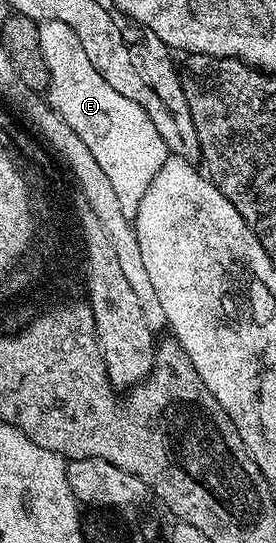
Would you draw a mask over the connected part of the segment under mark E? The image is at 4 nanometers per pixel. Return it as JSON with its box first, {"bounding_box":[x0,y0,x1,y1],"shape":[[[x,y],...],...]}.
{"bounding_box":[39,20,169,219],"shape":[[[49,20],[39,23],[39,35],[41,36],[41,56],[45,56],[45,64],[49,68],[49,84],[45,91],[45,97],[51,103],[52,108],[85,140],[89,152],[93,152],[93,160],[101,164],[101,172],[109,176],[109,184],[113,184],[113,192],[117,192],[117,201],[125,212],[125,216],[134,219],[135,210],[141,204],[141,196],[145,196],[145,188],[153,184],[153,176],[161,172],[161,164],[169,157],[168,146],[161,136],[161,132],[154,127],[153,120],[146,114],[145,108],[134,103],[126,96],[121,96],[117,88],[112,88],[105,76],[93,68],[89,56],[85,56],[85,48],[81,48],[81,40],[77,40],[77,32],[69,28],[61,20]]]}

